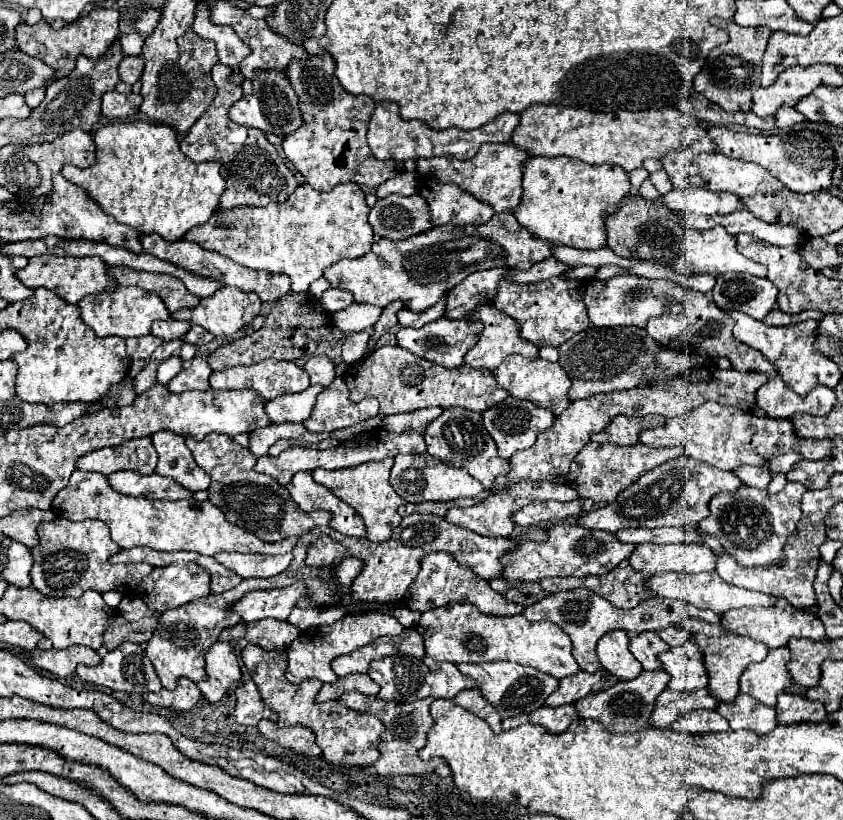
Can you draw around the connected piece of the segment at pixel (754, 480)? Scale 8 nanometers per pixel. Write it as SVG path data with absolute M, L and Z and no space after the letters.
M741 465L737 471L733 471L745 485L757 487L757 489L767 489L771 481L771 473L767 467L761 465Z

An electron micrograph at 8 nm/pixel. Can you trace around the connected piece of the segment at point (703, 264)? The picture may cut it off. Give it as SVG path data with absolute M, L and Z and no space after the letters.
M713 227L707 231L695 231L695 229L687 229L685 231L685 241L683 241L683 251L677 259L673 259L673 263L669 265L671 269L675 269L681 275L693 275L693 273L707 273L707 275L723 275L723 273L749 273L755 277L767 277L767 267L753 263L751 259L743 257L737 251L737 241L733 235L729 235L723 227Z

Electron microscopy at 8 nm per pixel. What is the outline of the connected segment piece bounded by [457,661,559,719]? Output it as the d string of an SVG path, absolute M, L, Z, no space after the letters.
M509 661L481 663L481 665L463 663L463 665L457 665L457 669L463 675L473 677L477 681L477 687L479 687L481 695L497 709L501 719L521 715L521 713L531 713L531 711L543 707L545 699L559 687L559 681L555 681L553 675L535 671L533 667L523 667L523 665L517 665L517 663L509 663Z

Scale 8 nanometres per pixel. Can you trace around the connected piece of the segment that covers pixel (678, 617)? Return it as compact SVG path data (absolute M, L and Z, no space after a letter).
M573 589L573 591L565 591L565 593L557 593L551 595L547 599L537 601L531 607L523 609L523 615L529 621L551 621L555 625L559 625L573 641L573 657L579 663L579 667L587 673L595 673L601 669L599 659L595 655L595 647L597 641L615 629L625 629L631 633L643 633L643 631L657 631L657 629L665 629L673 623L681 623L687 617L697 617L697 619L705 619L709 623L719 623L719 615L713 611L705 611L699 607L693 607L691 603L685 603L681 599L665 599L665 597L653 597L647 599L643 603L639 603L633 609L617 609L613 607L609 601L601 599L599 595L593 595L591 591L585 589Z

